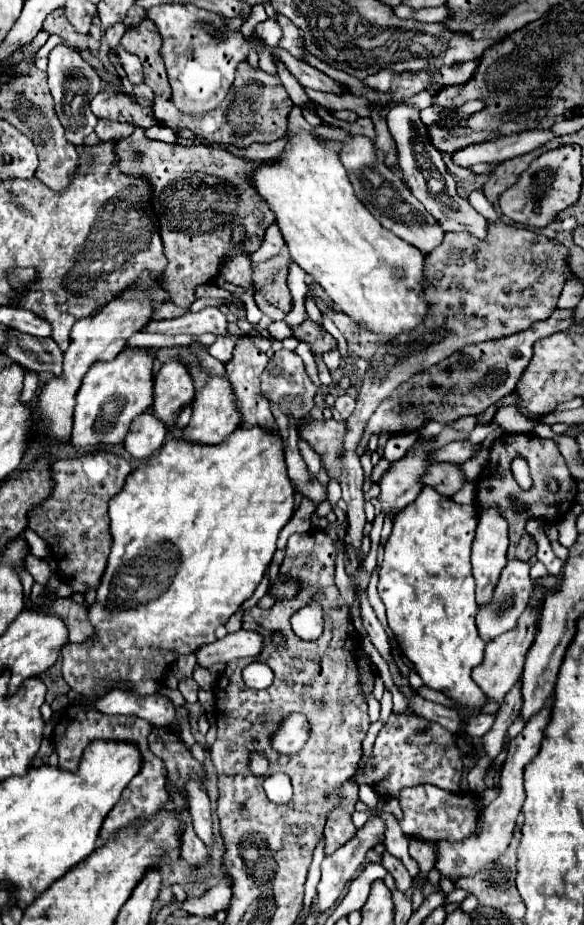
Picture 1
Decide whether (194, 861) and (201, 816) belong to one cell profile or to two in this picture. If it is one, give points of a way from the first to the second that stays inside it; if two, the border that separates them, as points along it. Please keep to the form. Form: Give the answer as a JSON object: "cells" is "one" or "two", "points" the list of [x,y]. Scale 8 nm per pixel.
{"cells":"two","points":[[187,808],[189,814],[191,814],[196,835],[209,849]]}

